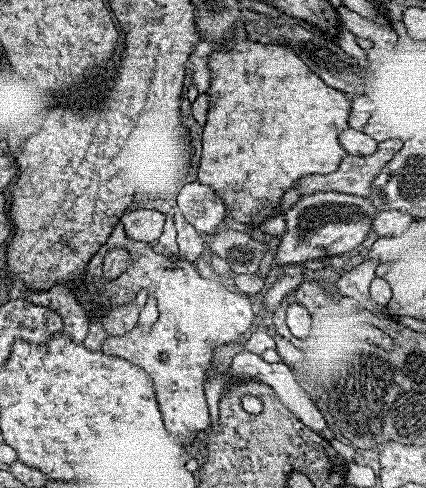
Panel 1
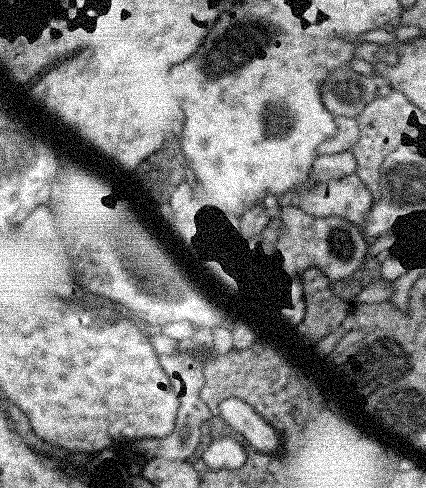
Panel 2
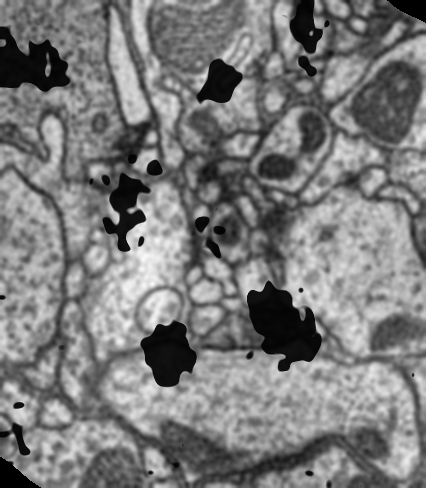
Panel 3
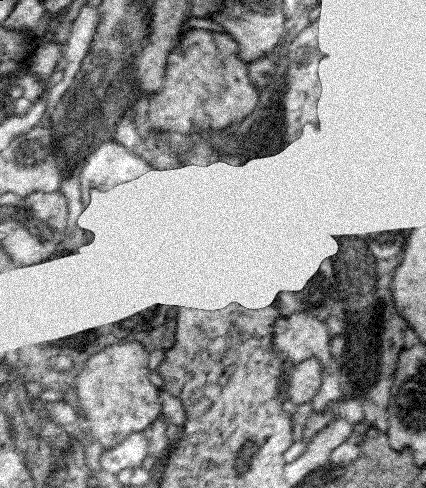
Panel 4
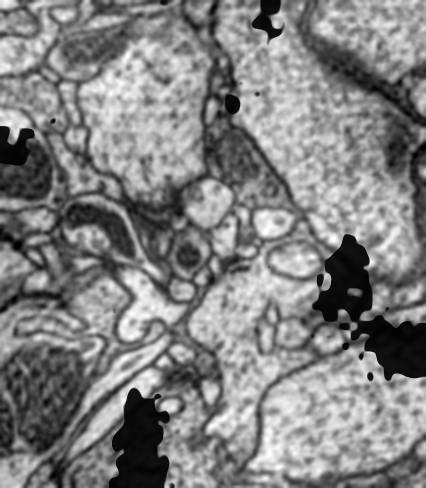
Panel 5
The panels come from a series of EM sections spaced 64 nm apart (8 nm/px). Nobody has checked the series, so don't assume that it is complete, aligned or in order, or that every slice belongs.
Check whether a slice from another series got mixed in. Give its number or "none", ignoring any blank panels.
4

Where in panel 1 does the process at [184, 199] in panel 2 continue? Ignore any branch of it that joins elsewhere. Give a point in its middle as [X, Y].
[201, 206]

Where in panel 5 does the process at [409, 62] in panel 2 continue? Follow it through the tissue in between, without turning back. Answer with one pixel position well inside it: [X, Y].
[8, 56]

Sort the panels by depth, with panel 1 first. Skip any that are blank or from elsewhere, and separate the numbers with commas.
1, 5, 3, 2

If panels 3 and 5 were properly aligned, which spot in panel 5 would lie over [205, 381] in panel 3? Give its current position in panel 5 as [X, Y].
[328, 175]

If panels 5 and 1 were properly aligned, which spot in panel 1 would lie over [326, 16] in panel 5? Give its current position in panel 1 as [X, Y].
[99, 22]

